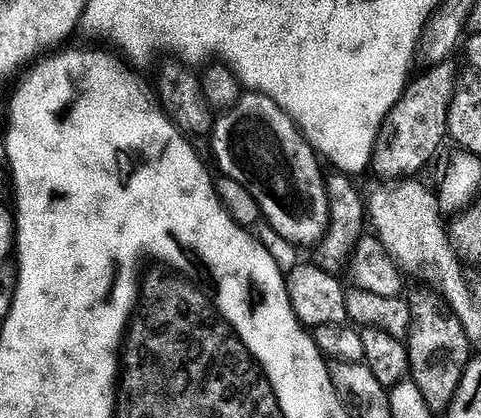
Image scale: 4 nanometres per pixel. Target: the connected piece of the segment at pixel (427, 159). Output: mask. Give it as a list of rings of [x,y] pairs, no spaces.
[[[454,61],[433,64],[422,76],[409,84],[404,96],[393,108],[382,132],[378,136],[378,144],[374,146],[373,170],[378,170],[390,181],[401,177],[414,177],[434,159],[434,154],[448,139],[448,117],[454,97],[460,87],[458,67]]]

